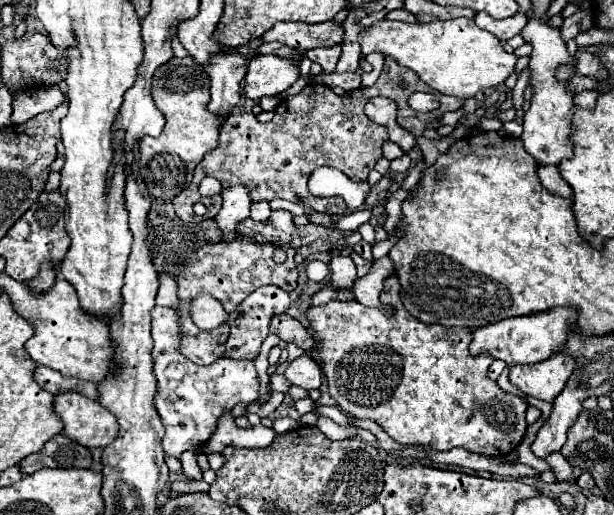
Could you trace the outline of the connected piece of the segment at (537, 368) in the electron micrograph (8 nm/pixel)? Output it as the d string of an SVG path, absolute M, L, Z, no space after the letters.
M555 353L535 365L511 365L509 381L525 395L543 401L553 401L563 391L569 375L575 369L575 359L565 353Z

